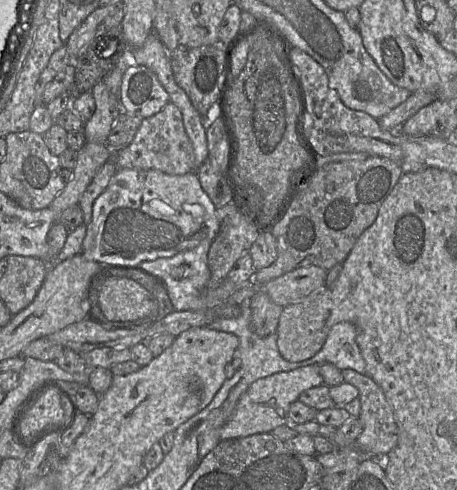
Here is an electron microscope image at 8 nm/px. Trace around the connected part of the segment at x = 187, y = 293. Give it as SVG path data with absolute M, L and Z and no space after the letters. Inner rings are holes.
M204 240L198 246L180 252L172 257L158 258L156 260L144 261L138 264L141 268L162 277L165 284L167 284L169 298L175 311L198 311L216 308L220 305L224 305L227 299L240 289L240 286L230 281L228 277L222 281L218 287L209 287L211 271L208 265L208 253L212 242L212 240ZM174 267L183 268L183 279L176 280L171 276L171 271Z

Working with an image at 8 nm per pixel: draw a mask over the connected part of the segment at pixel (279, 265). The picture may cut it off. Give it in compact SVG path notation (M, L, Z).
M373 155L364 160L330 162L318 167L312 178L302 186L283 219L273 228L271 233L278 244L277 259L269 267L256 271L253 284L262 286L298 268L317 266L329 271L336 264L343 263L360 235L374 223L382 202L402 174L398 162Z

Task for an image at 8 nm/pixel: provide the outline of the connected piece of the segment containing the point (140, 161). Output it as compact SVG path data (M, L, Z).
M170 101L155 115L142 119L132 142L115 153L113 161L118 169L153 169L169 175L184 175L194 171L194 151L178 107Z

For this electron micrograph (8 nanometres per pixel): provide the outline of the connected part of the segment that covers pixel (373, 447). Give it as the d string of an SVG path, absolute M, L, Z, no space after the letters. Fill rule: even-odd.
M351 369L341 370L343 382L354 385L359 390L361 411L358 419L362 425L362 431L355 443L364 456L380 457L387 455L392 450L398 439L398 427L393 410L387 401L380 386L368 375L357 373Z

